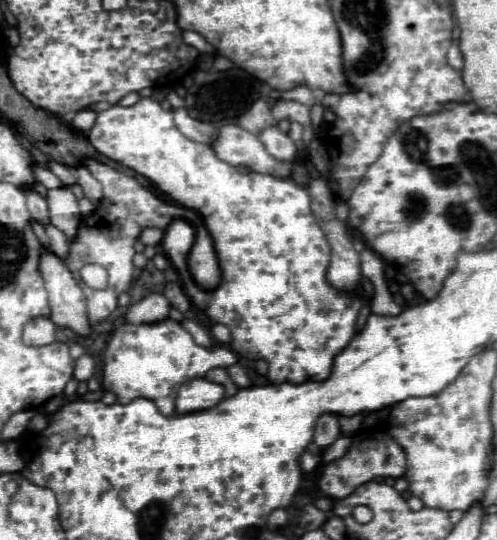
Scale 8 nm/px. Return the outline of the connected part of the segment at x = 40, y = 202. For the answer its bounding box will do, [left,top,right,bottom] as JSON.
[23,188,49,224]

